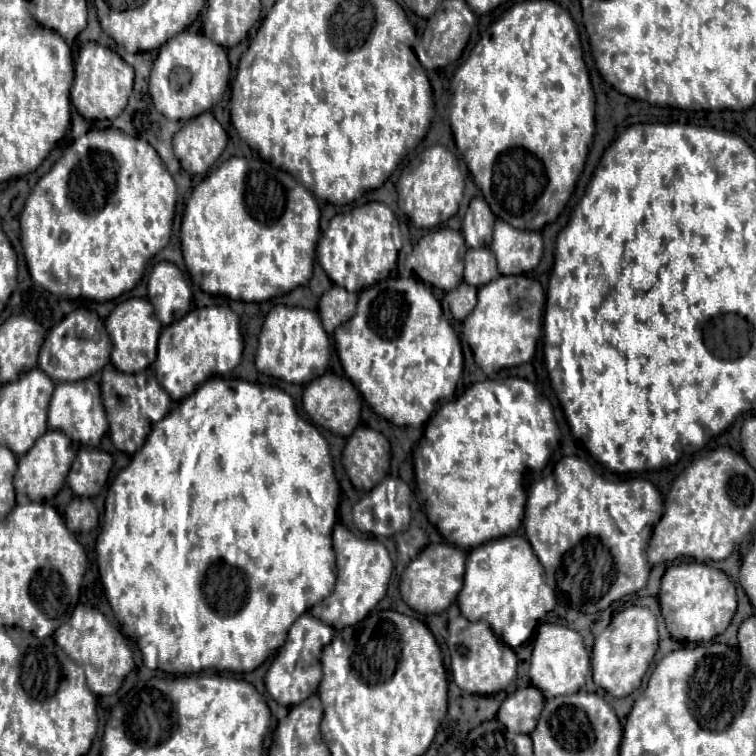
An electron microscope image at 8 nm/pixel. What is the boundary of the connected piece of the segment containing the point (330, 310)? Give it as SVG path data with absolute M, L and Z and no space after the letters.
M338 285L328 289L318 301L318 313L326 333L332 335L340 323L350 319L350 315L354 315L354 307L356 307L354 293L348 293L344 287Z

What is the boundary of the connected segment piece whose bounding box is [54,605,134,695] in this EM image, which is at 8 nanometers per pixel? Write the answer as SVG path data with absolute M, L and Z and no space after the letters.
M78 605L72 617L56 629L54 639L58 647L62 647L66 655L70 655L70 659L84 667L88 687L96 695L114 695L120 689L124 677L134 669L134 657L130 647L126 645L124 635L122 633L116 635L114 627L106 621L106 617L98 609Z

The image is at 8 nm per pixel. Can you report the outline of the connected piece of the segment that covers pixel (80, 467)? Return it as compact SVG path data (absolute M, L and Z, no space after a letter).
M82 447L68 473L70 489L80 497L94 497L107 485L113 459L106 451Z

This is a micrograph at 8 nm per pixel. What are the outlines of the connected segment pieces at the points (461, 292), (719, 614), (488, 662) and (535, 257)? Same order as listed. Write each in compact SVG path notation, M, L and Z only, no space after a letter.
M460 283L456 289L447 292L440 303L447 319L464 321L476 307L476 287Z
M684 561L666 569L658 595L662 617L674 641L704 643L726 631L736 613L736 587L728 575L712 565Z
M456 617L448 623L448 649L452 657L452 677L454 683L466 691L476 695L492 695L510 685L516 677L516 653L504 641L500 641L488 623L484 621L468 621L464 617Z
M496 221L494 225L494 241L490 245L496 263L498 263L498 271L502 275L520 275L526 273L530 269L534 269L540 263L542 257L542 235L538 231L522 231L522 229L514 229L512 225L508 225L506 221Z

